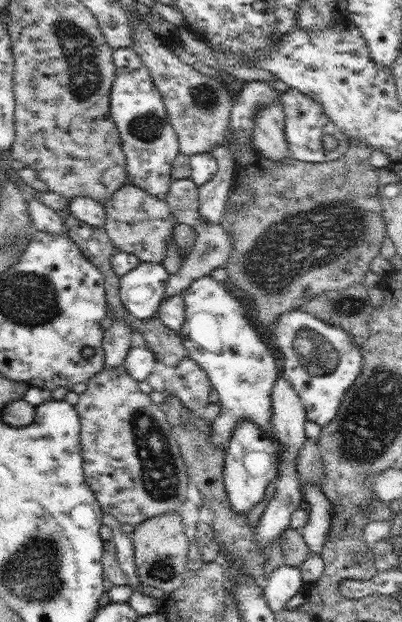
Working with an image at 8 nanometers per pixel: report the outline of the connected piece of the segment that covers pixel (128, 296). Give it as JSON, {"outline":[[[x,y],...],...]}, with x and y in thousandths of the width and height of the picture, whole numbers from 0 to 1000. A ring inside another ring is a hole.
{"outline":[[[346,421],[296,449],[296,476],[313,500],[356,518],[386,510],[418,450],[418,436],[400,423]]]}

